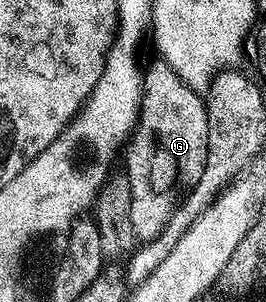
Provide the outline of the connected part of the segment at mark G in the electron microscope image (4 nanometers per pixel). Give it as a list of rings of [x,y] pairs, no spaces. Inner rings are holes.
[[[155,59],[148,69],[146,66],[142,70],[142,75],[143,97],[139,100],[139,120],[135,123],[125,149],[125,172],[129,179],[129,191],[133,191],[133,199],[129,203],[133,231],[140,242],[146,243],[161,233],[165,223],[169,223],[184,190],[194,185],[197,179],[201,179],[201,171],[207,158],[207,106],[204,98],[187,86],[181,75],[165,60]]]

